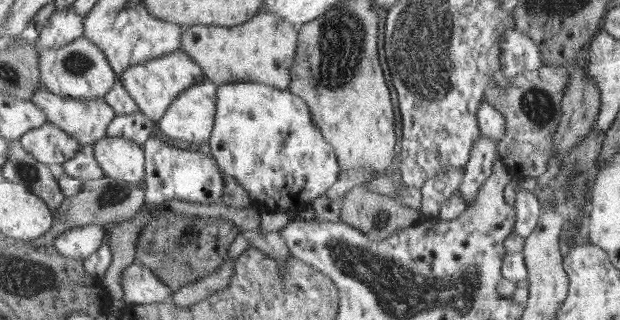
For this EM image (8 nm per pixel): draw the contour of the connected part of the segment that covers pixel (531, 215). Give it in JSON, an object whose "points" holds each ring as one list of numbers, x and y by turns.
{"points":[[517,186,515,192,514,205,517,212,515,232,526,240,536,230,536,225,542,214,542,204,536,192,529,192,524,188,520,188,520,186]]}

